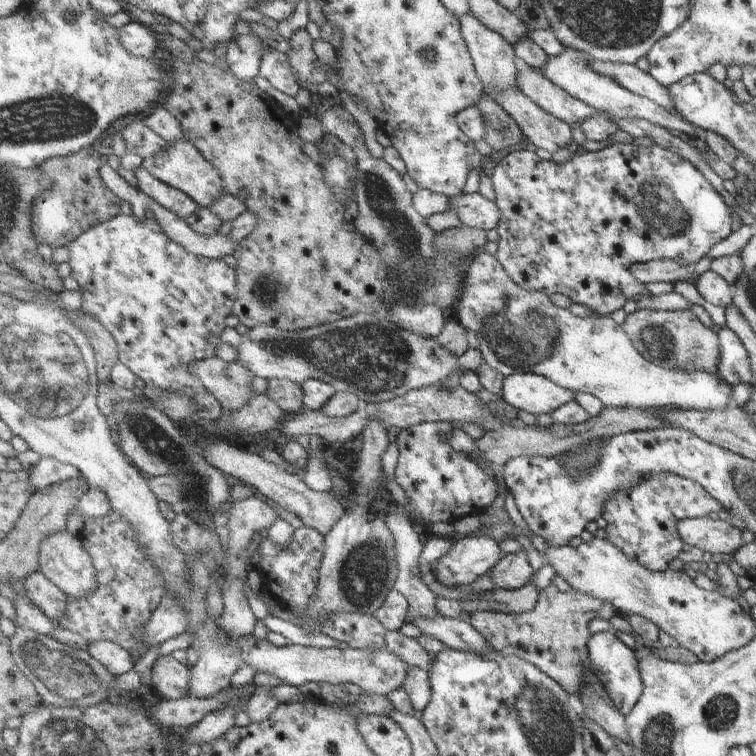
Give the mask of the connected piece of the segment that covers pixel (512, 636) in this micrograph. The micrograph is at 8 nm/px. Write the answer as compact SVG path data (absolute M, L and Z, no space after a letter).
M553 583L541 589L535 608L521 614L495 613L492 611L475 611L467 614L464 621L469 622L479 634L487 638L492 648L507 656L513 655L526 659L527 662L538 666L554 678L567 694L579 696L579 688L583 684L583 670L591 672L593 666L587 658L585 644L591 636L587 628L593 618L609 620L616 615L613 606L603 600L585 596L579 591L561 592Z

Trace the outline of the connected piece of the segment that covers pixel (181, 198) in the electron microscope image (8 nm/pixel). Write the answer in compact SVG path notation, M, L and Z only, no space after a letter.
M142 166L134 174L138 180L137 186L142 192L156 200L167 210L173 212L173 214L176 214L180 219L186 219L188 216L195 214L195 212L199 212L200 206L191 196L159 180Z

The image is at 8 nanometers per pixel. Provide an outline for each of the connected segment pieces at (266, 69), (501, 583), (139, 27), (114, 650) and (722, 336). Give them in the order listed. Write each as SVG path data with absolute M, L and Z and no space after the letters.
M265 48L260 75L287 96L295 98L301 92L301 86L295 80L295 72L290 64L290 58L281 51Z
M522 548L519 552L502 557L491 571L490 577L498 589L517 590L529 585L533 574L535 572L529 565L527 553Z
M130 21L119 29L121 44L127 48L127 52L133 52L133 56L143 56L153 59L157 52L158 34L139 22Z
M101 641L89 643L87 648L89 654L92 654L113 676L121 676L129 671L134 671L133 657L122 646L111 641Z
M725 326L716 328L717 342L719 342L719 356L717 356L717 375L727 384L751 384L751 364L747 350L742 342Z

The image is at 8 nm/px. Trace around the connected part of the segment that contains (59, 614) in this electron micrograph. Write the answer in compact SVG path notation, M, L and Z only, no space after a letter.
M37 570L24 579L23 584L31 596L31 600L37 604L45 614L48 614L56 623L67 614L69 598L55 584L51 582L41 570Z

